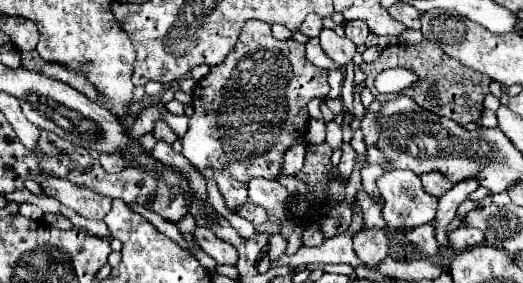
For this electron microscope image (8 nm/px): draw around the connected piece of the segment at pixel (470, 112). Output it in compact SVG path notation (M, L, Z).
M424 39L418 45L406 45L406 43L388 45L376 61L362 63L360 69L366 73L366 87L372 91L374 97L380 95L374 87L376 75L384 69L390 69L390 67L404 67L404 69L416 73L416 83L408 89L408 95L420 107L436 113L438 117L448 117L448 119L456 121L458 125L474 123L476 127L482 127L480 119L482 119L484 97L488 93L490 79L486 79L486 75L482 75L478 71L470 71L468 67L462 67L460 63L454 63L454 59L450 59L446 53L442 53L438 43L432 43L432 41Z

